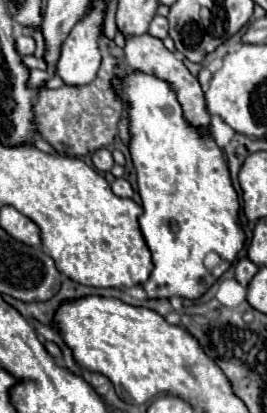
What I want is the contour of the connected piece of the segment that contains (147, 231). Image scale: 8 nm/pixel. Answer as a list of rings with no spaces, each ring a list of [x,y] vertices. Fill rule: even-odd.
[[[128,70],[124,78],[114,78],[114,90],[126,106],[130,124],[128,148],[144,206],[140,228],[154,264],[144,290],[148,298],[200,298],[230,268],[246,240],[238,224],[238,194],[232,186],[224,152],[210,130],[194,128],[184,118],[170,82]],[[208,252],[216,252],[222,258],[212,270],[204,266]]]

